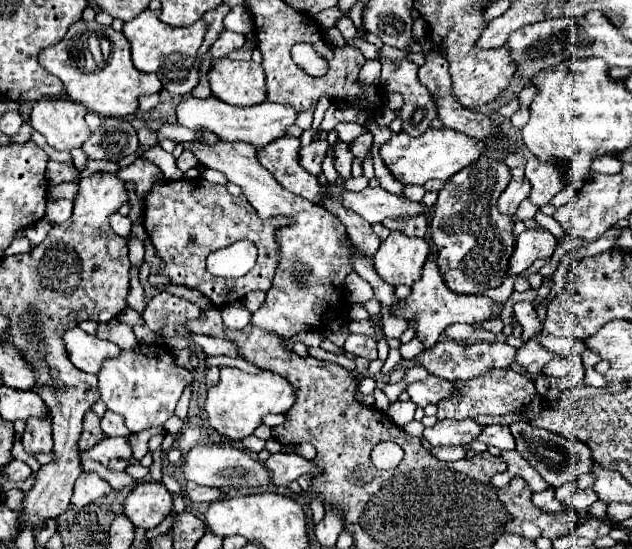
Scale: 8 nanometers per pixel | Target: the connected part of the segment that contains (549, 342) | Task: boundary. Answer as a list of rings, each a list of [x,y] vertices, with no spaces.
[[[543,330],[537,332],[537,337],[539,342],[546,350],[551,350],[555,352],[561,358],[571,359],[572,358],[572,348],[574,339],[567,337],[557,337],[544,332]]]

